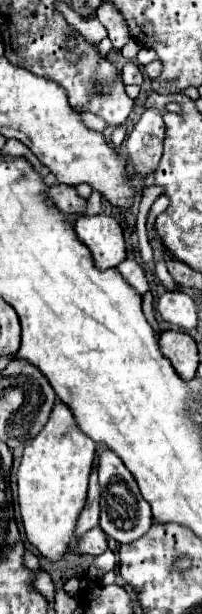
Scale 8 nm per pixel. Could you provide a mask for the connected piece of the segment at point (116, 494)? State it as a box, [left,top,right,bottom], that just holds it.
[100,450,152,544]

